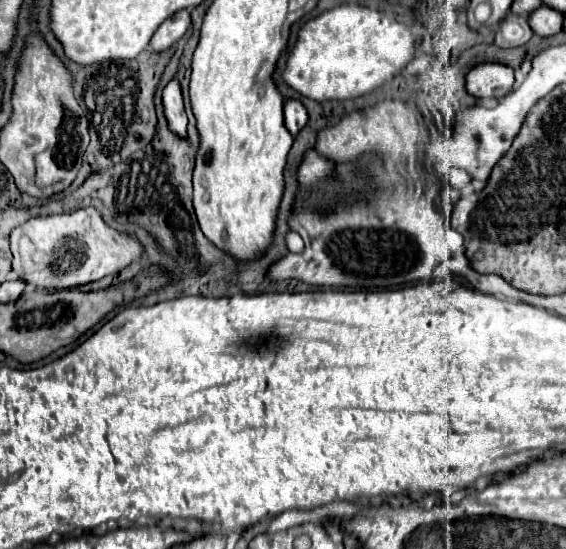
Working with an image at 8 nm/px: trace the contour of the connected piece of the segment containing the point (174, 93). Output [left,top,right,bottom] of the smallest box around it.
[164,79,186,137]

